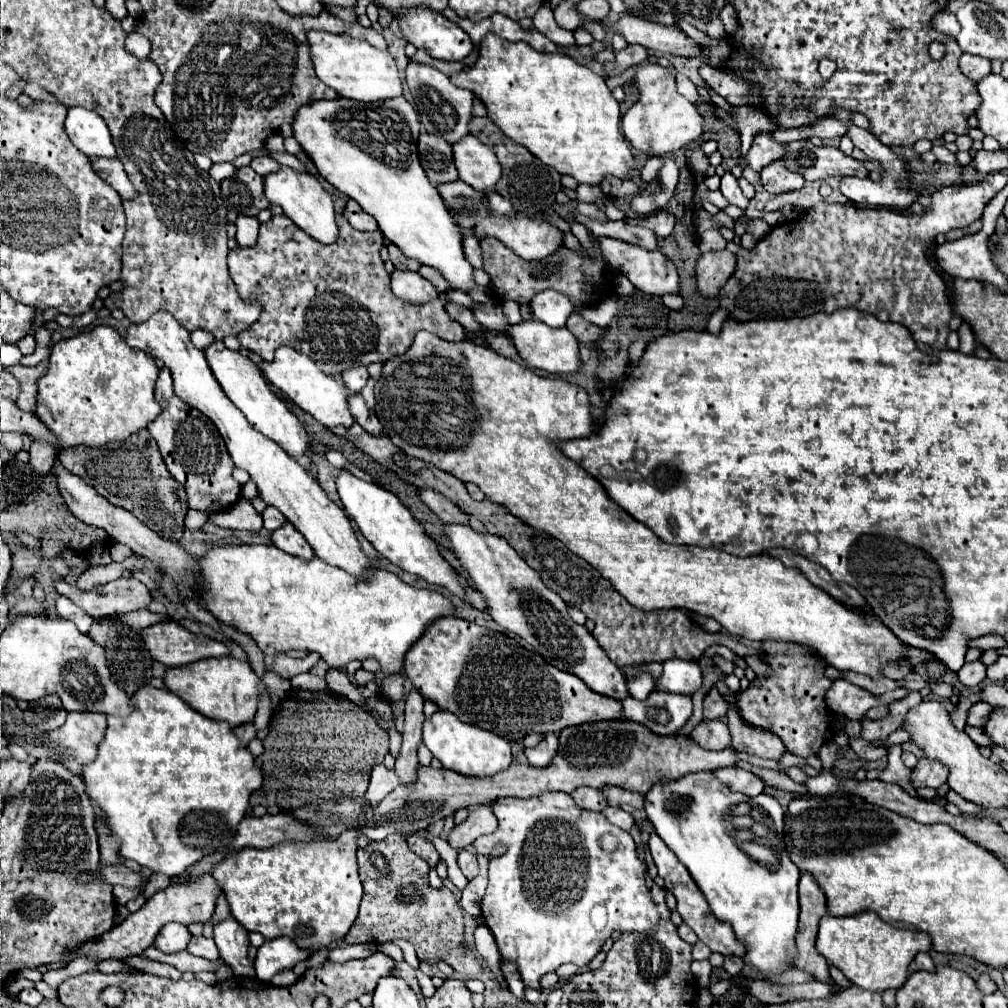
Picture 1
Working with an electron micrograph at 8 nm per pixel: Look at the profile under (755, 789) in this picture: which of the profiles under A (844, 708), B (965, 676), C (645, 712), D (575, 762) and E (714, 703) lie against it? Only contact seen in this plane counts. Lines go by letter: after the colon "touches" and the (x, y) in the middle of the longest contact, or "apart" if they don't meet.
A: apart
B: apart
C: apart
D: touches (724, 767)
E: apart

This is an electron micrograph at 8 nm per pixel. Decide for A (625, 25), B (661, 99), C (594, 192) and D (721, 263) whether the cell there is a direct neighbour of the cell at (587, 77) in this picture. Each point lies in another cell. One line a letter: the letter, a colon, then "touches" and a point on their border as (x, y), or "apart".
A: apart
B: touches (623, 132)
C: touches (589, 184)
D: apart

